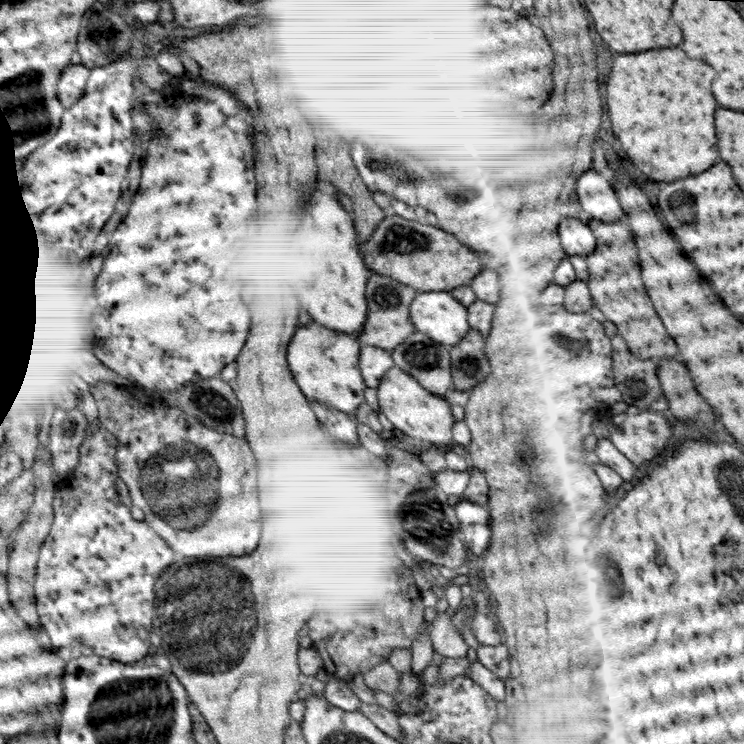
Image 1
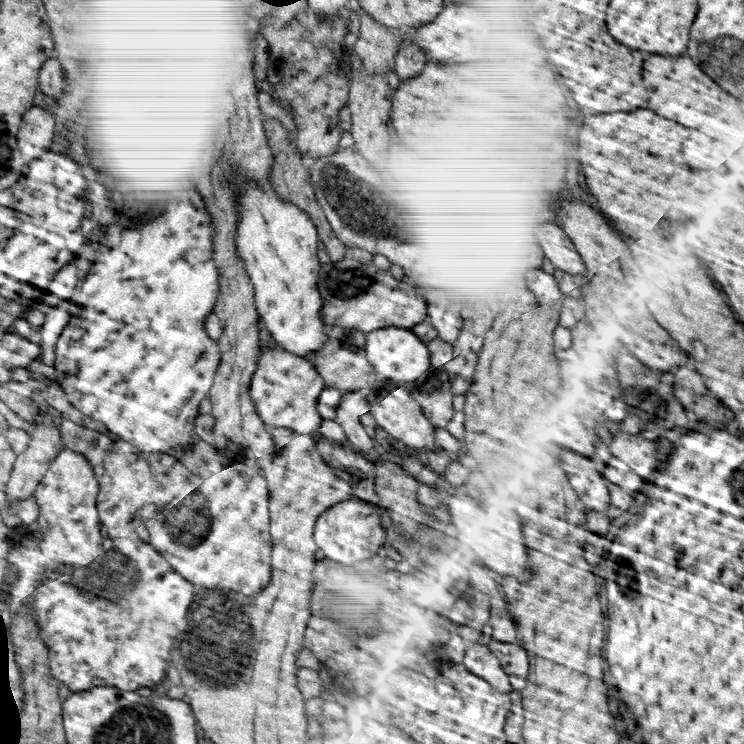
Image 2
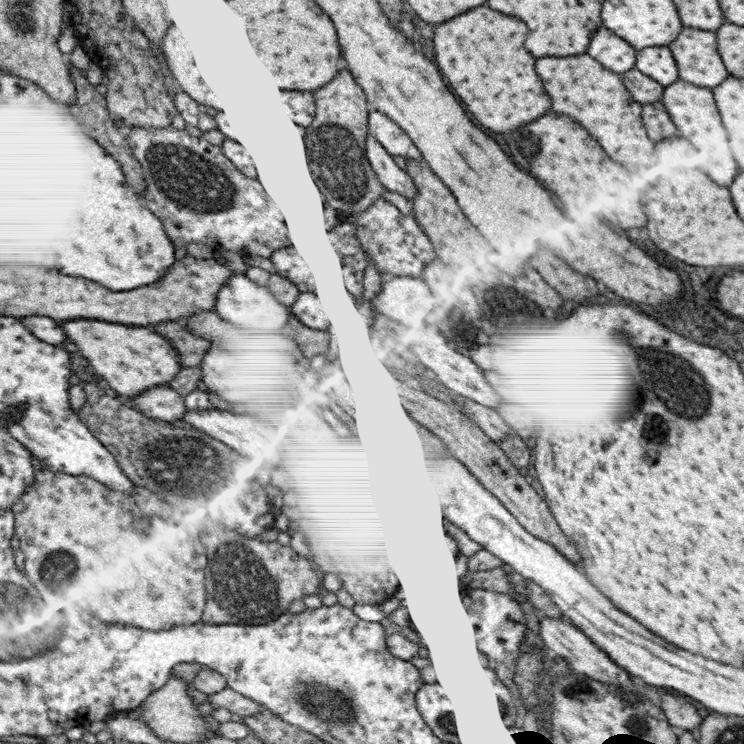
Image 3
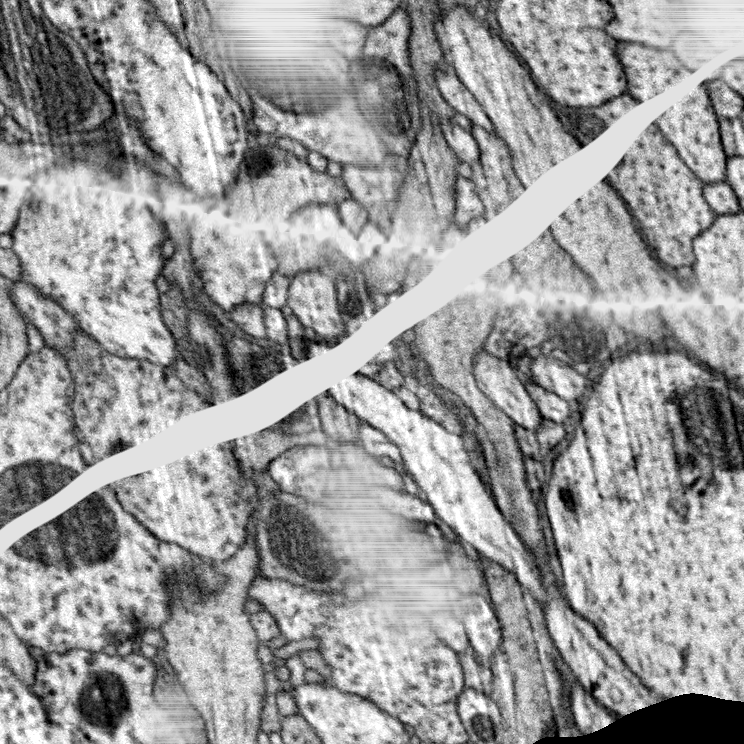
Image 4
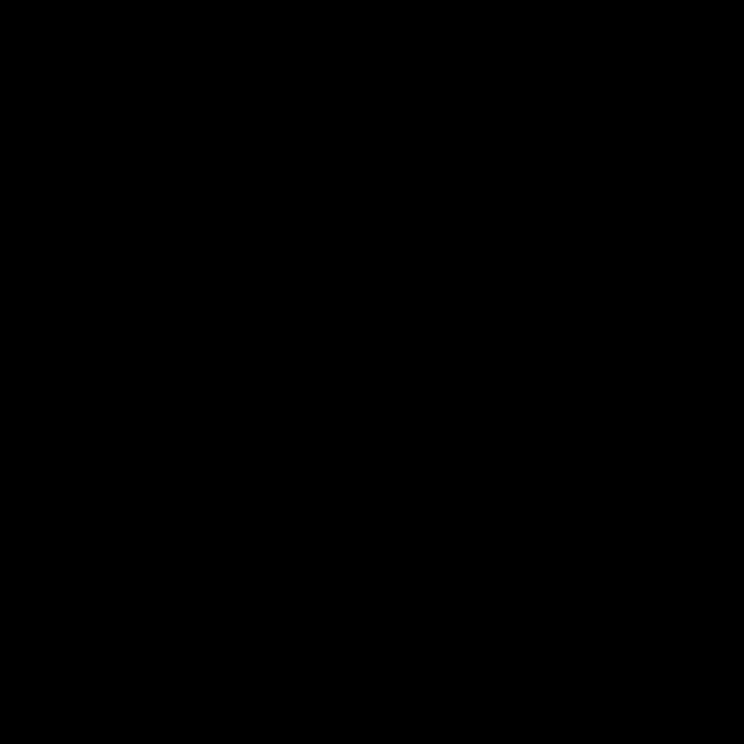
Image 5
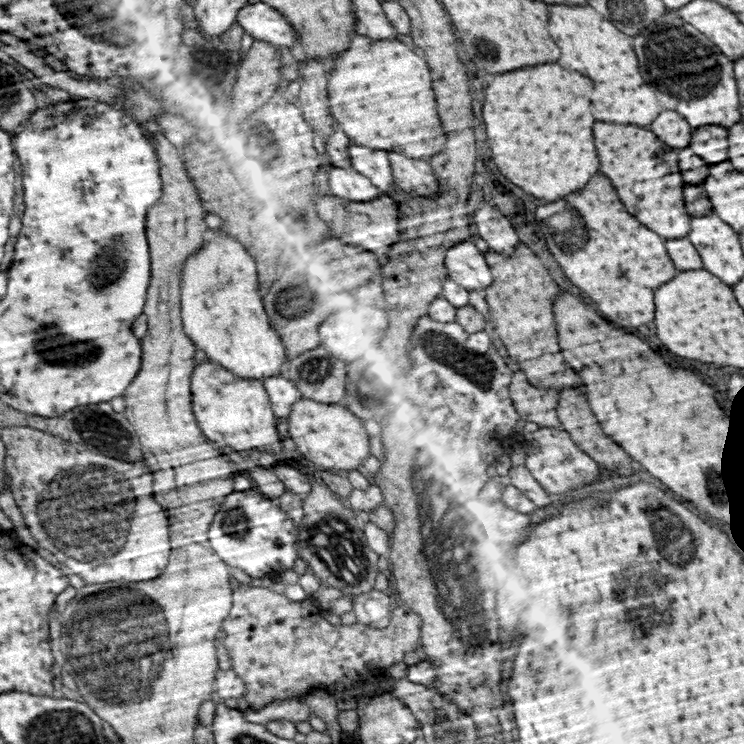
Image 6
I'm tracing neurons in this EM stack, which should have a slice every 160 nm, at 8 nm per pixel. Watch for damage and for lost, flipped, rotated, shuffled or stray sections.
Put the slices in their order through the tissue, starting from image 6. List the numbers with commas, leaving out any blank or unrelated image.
6, 1, 2, 4, 3

